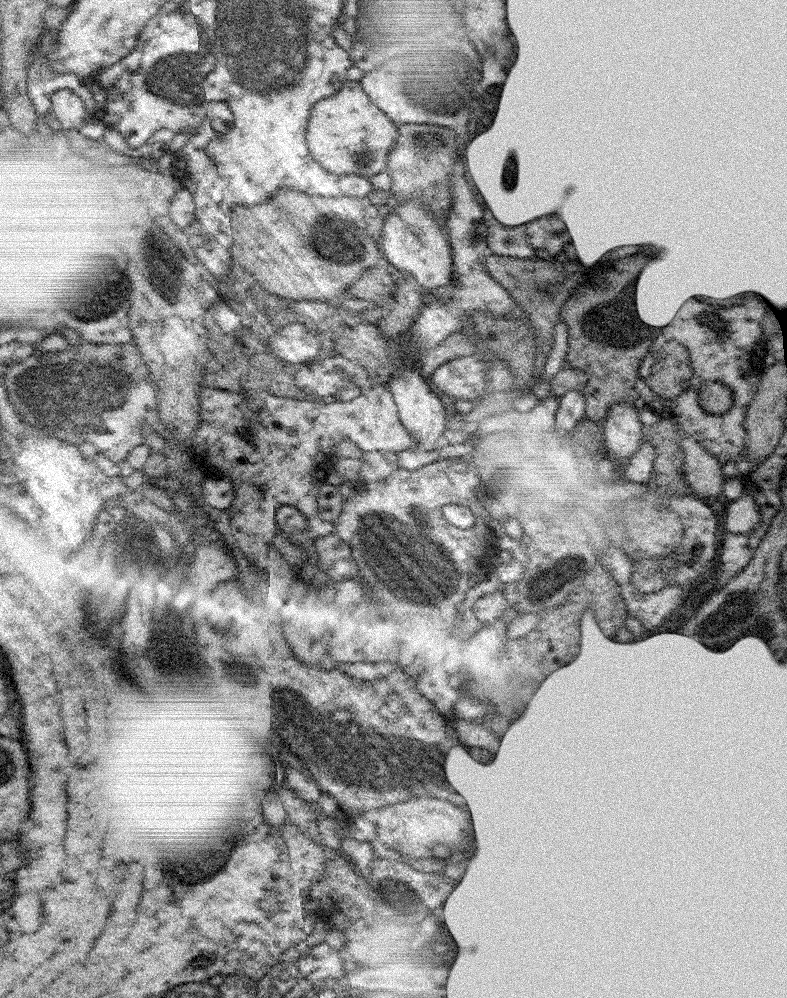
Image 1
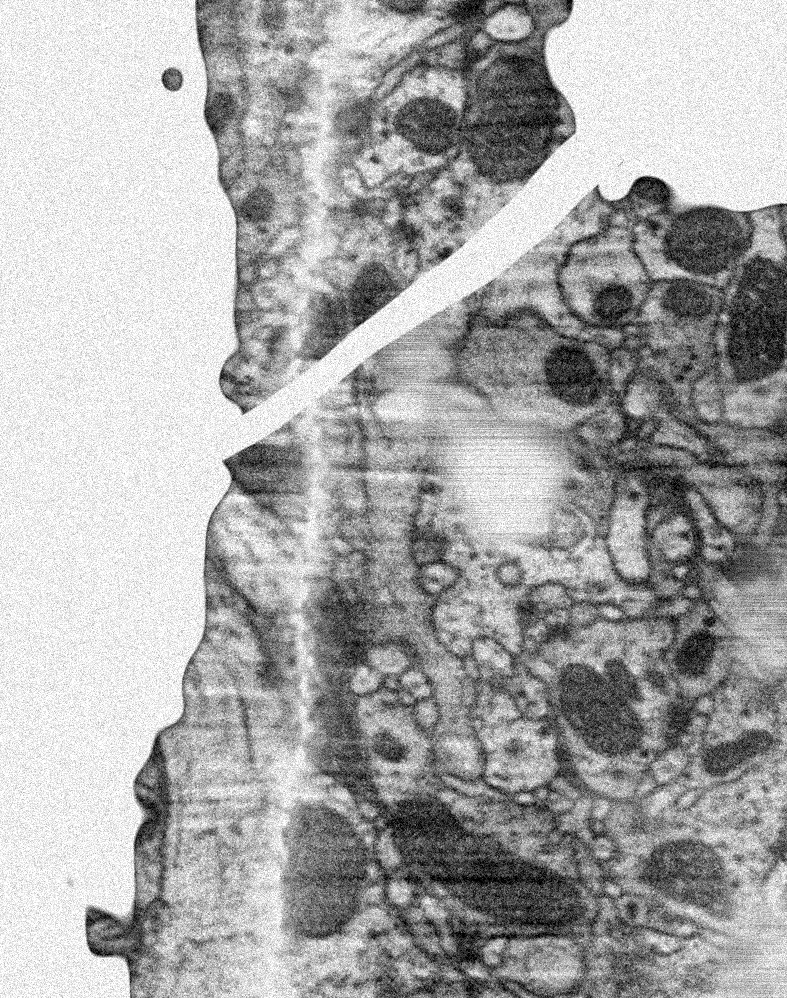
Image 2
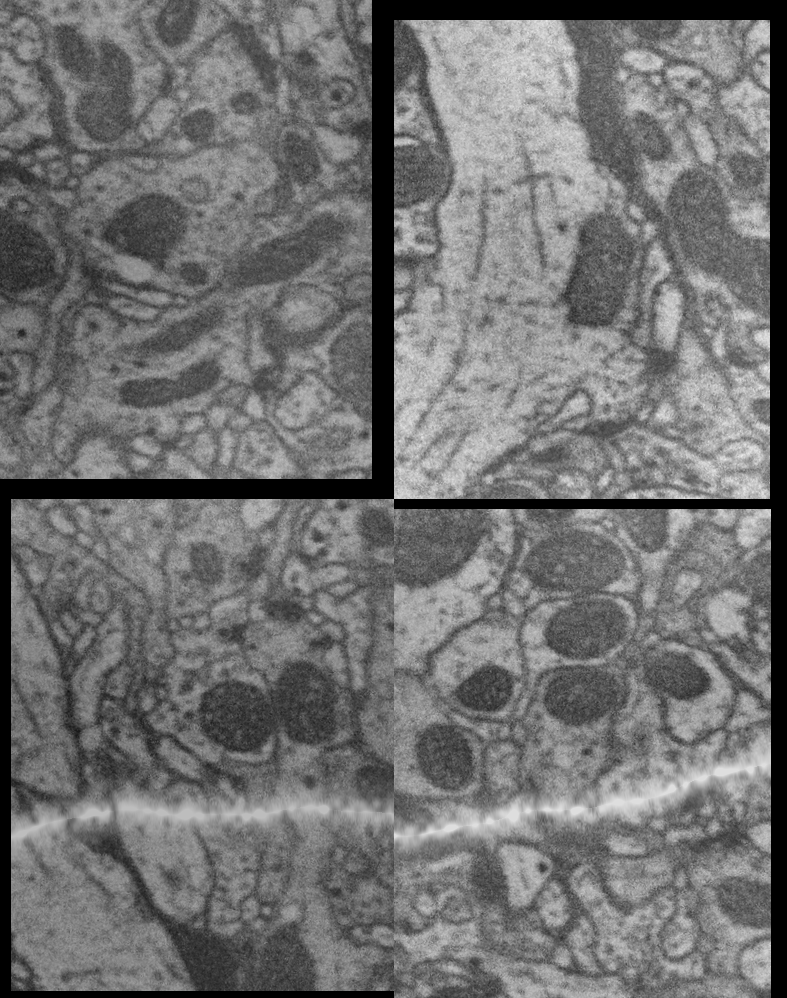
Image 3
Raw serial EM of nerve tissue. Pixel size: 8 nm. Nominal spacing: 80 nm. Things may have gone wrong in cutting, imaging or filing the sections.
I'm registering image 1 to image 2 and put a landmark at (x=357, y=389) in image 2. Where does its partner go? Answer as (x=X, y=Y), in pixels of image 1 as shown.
(x=133, y=326)

